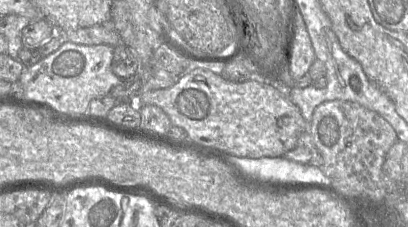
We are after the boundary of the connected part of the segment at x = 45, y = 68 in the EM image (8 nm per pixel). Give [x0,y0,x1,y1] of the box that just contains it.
[19,41,122,117]

